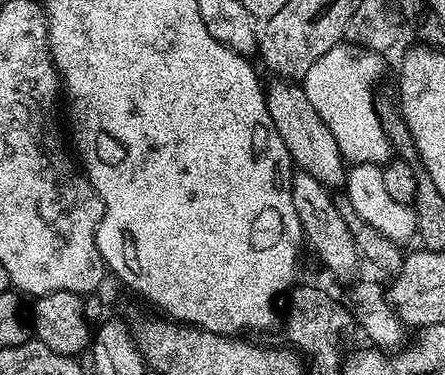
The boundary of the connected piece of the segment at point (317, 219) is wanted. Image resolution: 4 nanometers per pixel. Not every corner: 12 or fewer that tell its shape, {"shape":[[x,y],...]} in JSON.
{"shape":[[291,175],[308,247],[339,278],[361,255],[332,191]]}

